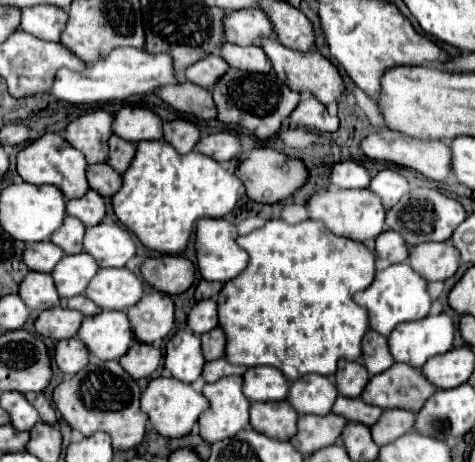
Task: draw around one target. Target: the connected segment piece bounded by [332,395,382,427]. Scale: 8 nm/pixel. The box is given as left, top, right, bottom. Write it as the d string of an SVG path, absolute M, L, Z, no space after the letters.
M338 395L332 411L336 415L344 415L346 419L356 421L356 423L364 423L368 427L372 427L380 419L380 415L382 415L380 407L368 405L360 397L358 399L350 399L350 397L344 397L344 395Z

